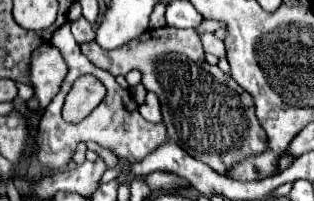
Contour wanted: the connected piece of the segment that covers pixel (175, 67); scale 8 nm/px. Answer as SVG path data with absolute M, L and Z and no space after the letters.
M164 26L162 30L144 32L116 50L104 50L96 40L82 44L80 50L92 64L108 70L112 76L126 76L130 70L140 70L144 88L160 98L168 138L218 174L226 174L232 164L246 156L256 156L266 148L266 132L256 120L252 96L218 66L210 66L204 60L196 30Z

